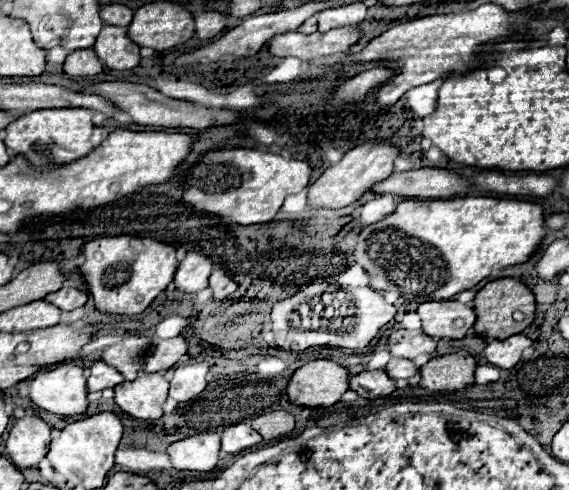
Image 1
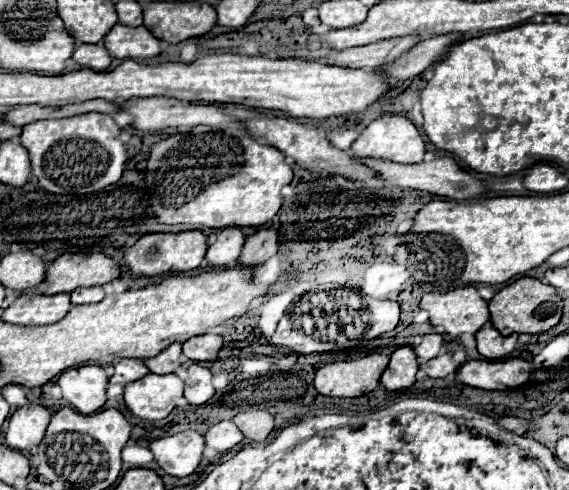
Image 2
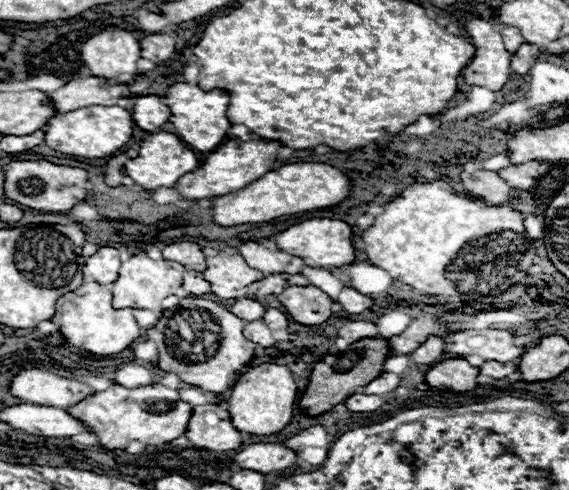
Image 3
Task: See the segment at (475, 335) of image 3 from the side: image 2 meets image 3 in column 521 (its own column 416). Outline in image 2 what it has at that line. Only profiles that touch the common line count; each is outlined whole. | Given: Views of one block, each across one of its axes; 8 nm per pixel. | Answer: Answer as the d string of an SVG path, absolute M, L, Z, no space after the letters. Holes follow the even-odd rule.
M424 334L422 342L414 348L420 362L428 362L438 356L438 350L442 348L442 336L440 334Z

